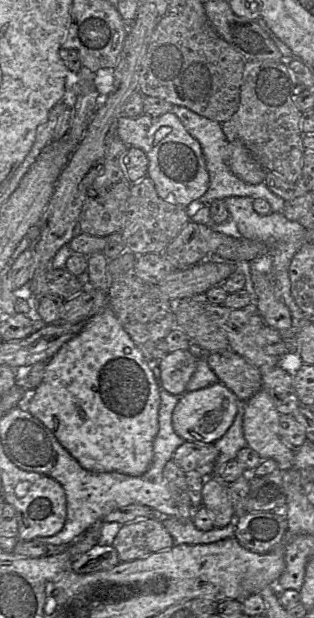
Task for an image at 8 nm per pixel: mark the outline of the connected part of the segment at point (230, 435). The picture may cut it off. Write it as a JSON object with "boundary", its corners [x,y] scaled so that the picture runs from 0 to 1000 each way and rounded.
{"boundary":[[[761,646],[755,647],[758,665],[739,688],[720,701],[682,717],[694,730],[694,738],[678,769],[701,770],[717,751],[729,744],[752,743],[755,731],[787,722],[771,691],[780,650],[783,649],[764,649]]]}

